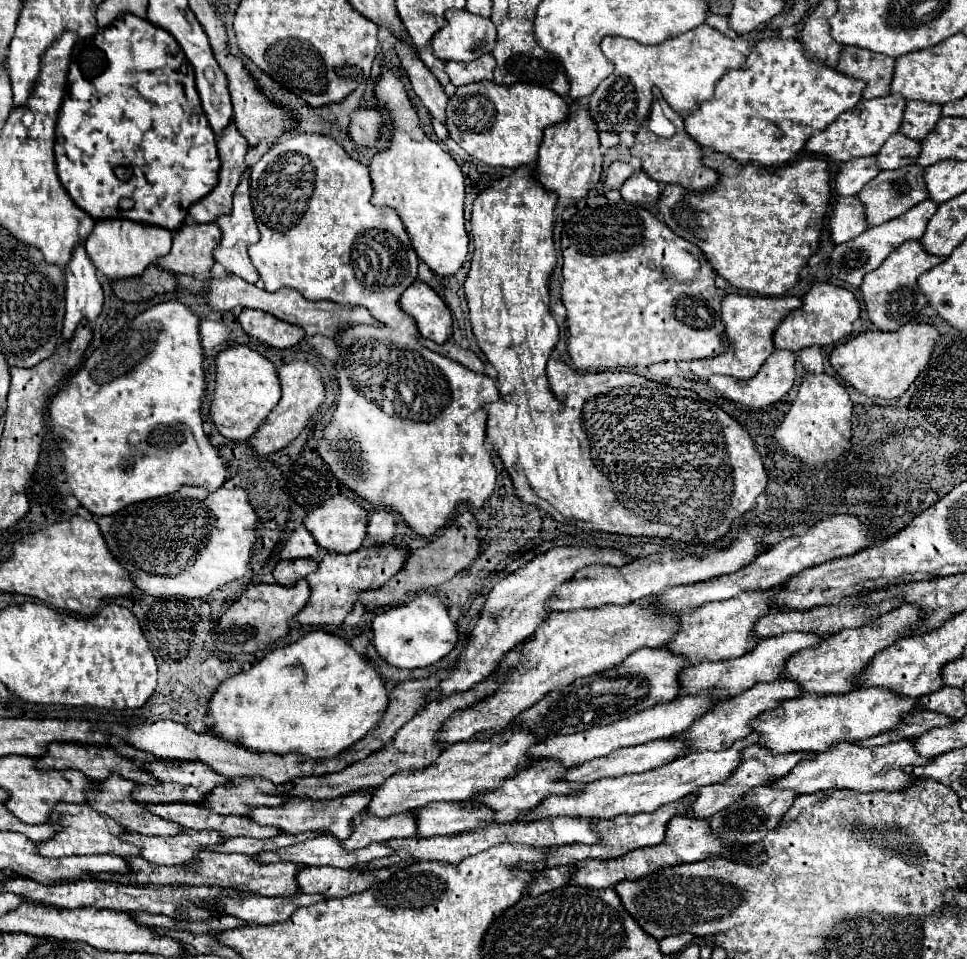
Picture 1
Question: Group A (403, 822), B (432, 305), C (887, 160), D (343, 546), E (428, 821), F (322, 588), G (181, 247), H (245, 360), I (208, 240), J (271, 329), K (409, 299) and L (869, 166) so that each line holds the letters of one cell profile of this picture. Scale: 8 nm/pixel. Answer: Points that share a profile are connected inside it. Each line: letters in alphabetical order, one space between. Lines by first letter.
A
B K
C
D
E
F
G I
H
J
L

